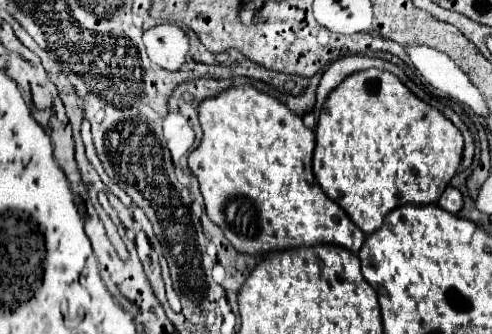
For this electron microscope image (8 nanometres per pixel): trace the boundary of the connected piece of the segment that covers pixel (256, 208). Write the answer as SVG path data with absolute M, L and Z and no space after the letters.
M251 85L227 89L225 93L205 99L199 105L199 121L203 127L201 145L189 155L189 169L199 179L207 215L219 225L227 241L245 255L267 255L271 251L287 251L311 245L341 245L353 253L365 241L365 233L331 201L313 175L315 133L307 129L299 115L275 97L257 91Z

